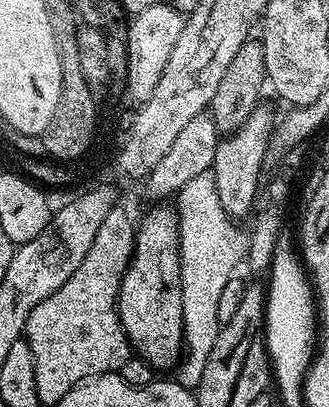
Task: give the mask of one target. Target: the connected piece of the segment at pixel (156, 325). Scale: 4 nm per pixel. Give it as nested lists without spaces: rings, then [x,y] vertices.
[[[154,204],[154,207],[137,223],[134,236],[134,254],[122,277],[118,289],[118,319],[122,331],[130,342],[130,349],[137,357],[153,366],[155,371],[170,370],[178,362],[184,347],[182,328],[182,273],[178,263],[178,211],[170,204]]]

